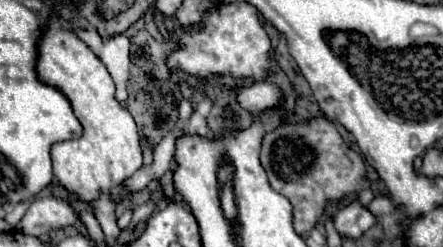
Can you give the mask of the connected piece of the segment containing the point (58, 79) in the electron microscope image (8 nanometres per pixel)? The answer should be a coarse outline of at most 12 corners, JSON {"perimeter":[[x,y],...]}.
{"perimeter":[[52,17],[40,81],[70,99],[80,139],[52,145],[86,203],[128,199],[138,127],[104,63]]}

